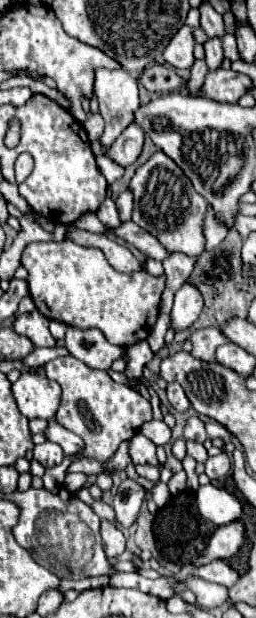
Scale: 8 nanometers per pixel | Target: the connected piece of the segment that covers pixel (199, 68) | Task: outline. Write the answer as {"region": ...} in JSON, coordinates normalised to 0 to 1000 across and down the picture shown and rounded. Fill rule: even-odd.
{"region":[[[762,99],[762,105],[746,108],[746,125],[730,128],[730,144],[746,150],[770,150],[770,144],[793,138],[809,115],[816,115],[816,108],[801,99]]]}

